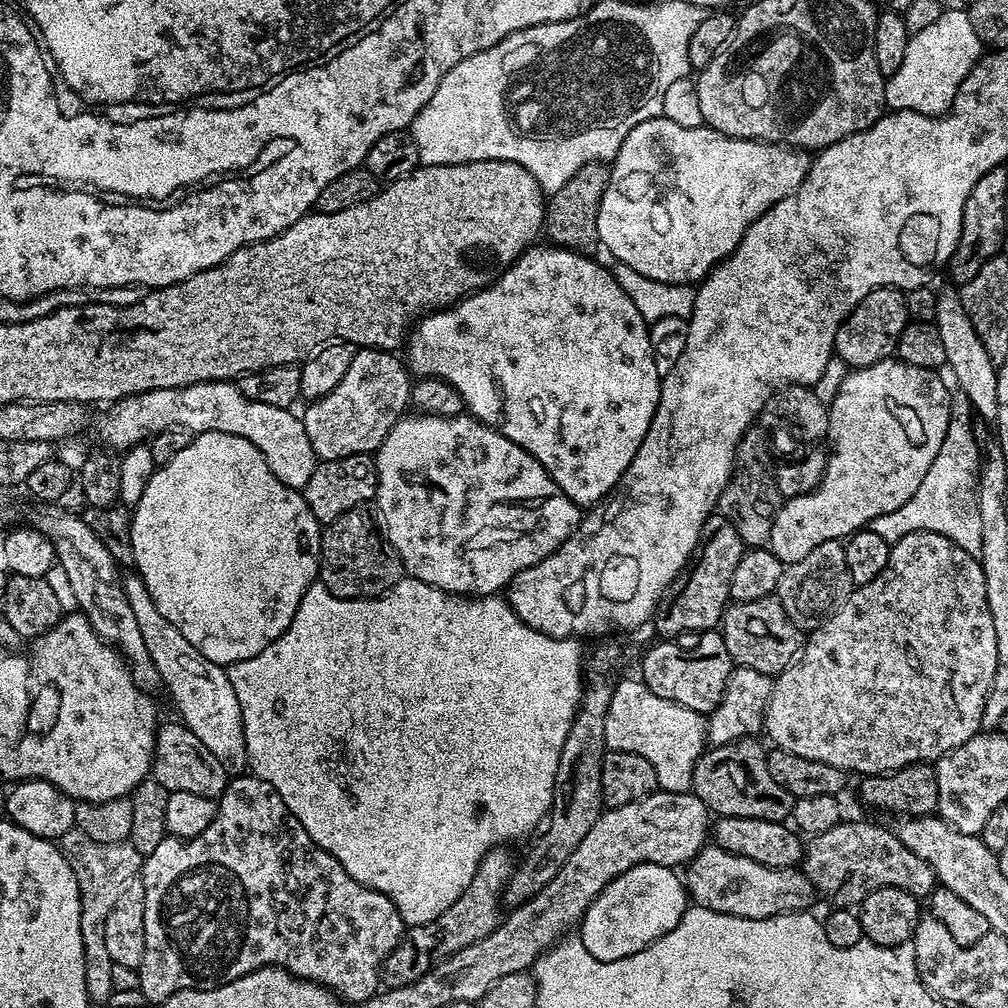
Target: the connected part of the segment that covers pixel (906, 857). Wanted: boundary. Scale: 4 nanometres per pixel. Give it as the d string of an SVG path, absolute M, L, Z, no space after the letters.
M841 822L826 834L811 837L806 848L807 875L813 889L833 896L840 906L856 906L879 888L901 888L917 898L928 898L937 887L938 879L931 863L905 846L895 832L887 832L876 824Z

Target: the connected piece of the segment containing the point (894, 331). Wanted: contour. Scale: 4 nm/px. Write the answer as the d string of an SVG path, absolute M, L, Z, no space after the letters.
M892 287L868 292L866 298L862 298L852 313L845 316L838 325L835 355L839 359L841 356L849 364L847 367L852 370L874 366L880 360L889 359L896 351L896 343L902 330L910 322L907 298L909 297L903 291Z

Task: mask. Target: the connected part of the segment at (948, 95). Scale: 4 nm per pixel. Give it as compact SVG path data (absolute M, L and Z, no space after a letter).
M962 8L945 9L934 24L917 29L909 37L902 64L895 74L885 81L885 103L891 109L914 110L923 116L940 116L943 110L951 108L962 82L969 76L983 52L984 45L975 34L967 11Z

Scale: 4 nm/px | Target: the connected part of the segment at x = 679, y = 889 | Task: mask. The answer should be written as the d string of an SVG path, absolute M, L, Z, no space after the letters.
M638 862L633 868L625 868L620 875L614 876L601 892L597 892L588 905L586 914L578 925L578 939L593 954L631 954L646 950L658 942L667 932L674 930L690 907L690 897L686 884L671 872L664 862Z

